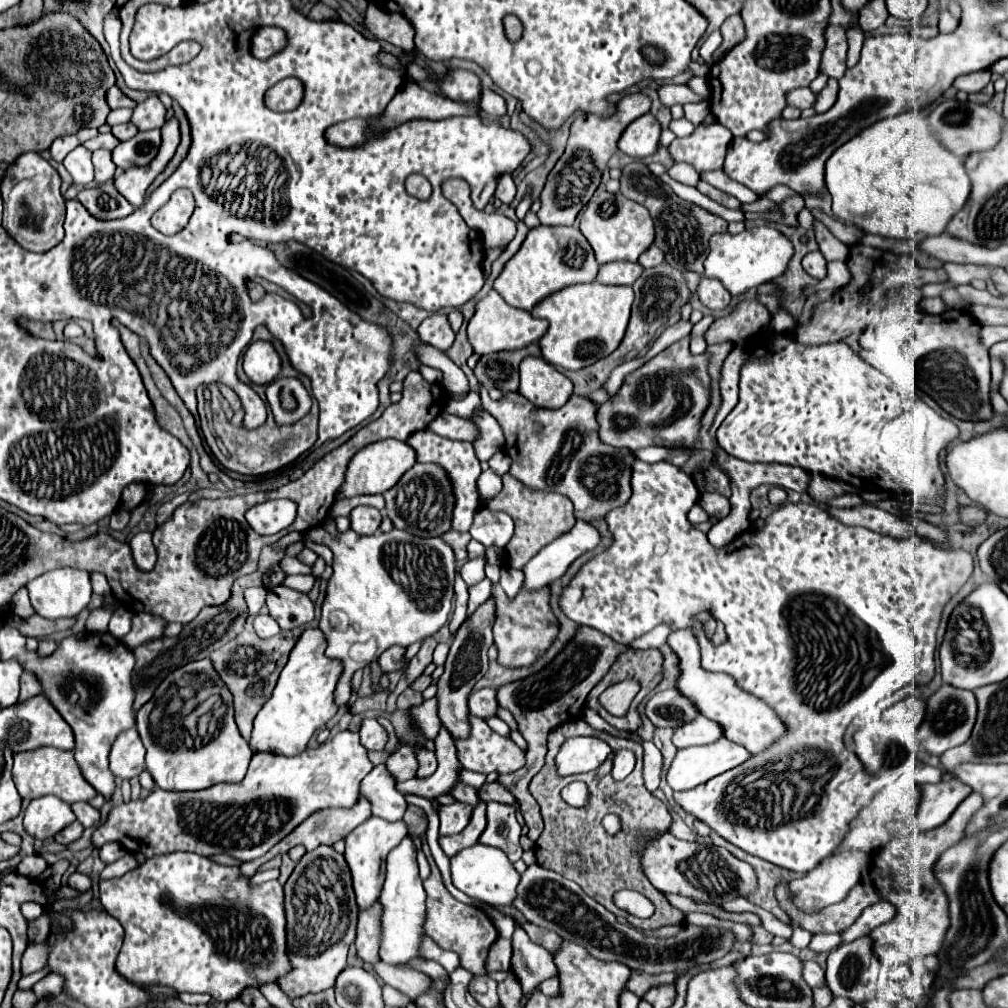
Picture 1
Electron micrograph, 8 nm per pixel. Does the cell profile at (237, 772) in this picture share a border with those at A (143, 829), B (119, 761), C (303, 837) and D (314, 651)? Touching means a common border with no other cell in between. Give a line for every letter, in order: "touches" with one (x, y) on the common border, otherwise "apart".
A: touches (209, 786)
B: touches (142, 744)
C: apart
D: touches (250, 746)

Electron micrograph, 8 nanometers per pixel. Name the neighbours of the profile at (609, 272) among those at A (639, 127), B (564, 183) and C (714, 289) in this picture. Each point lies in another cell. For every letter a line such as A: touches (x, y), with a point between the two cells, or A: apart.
A: apart
B: apart
C: apart

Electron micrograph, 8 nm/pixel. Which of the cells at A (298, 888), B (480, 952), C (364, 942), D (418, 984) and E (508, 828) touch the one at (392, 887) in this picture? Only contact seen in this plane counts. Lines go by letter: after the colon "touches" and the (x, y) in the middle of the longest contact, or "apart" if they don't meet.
A: apart
B: touches (425, 906)
C: touches (381, 923)
D: touches (390, 964)
E: apart

